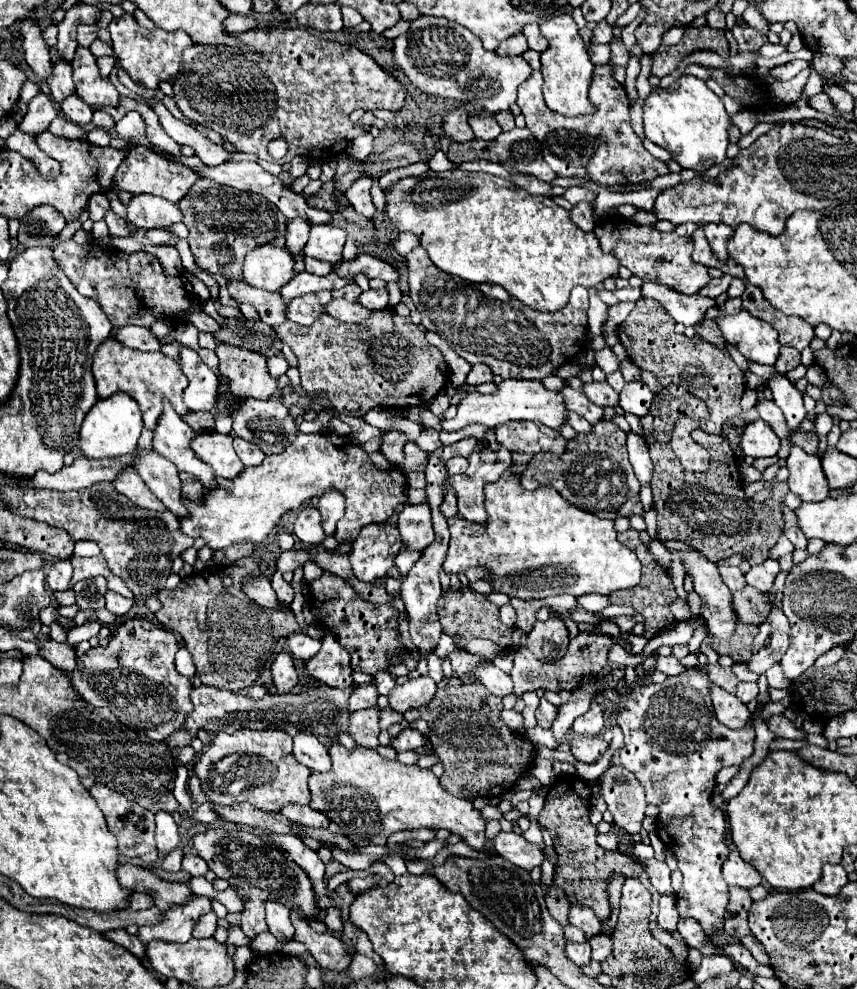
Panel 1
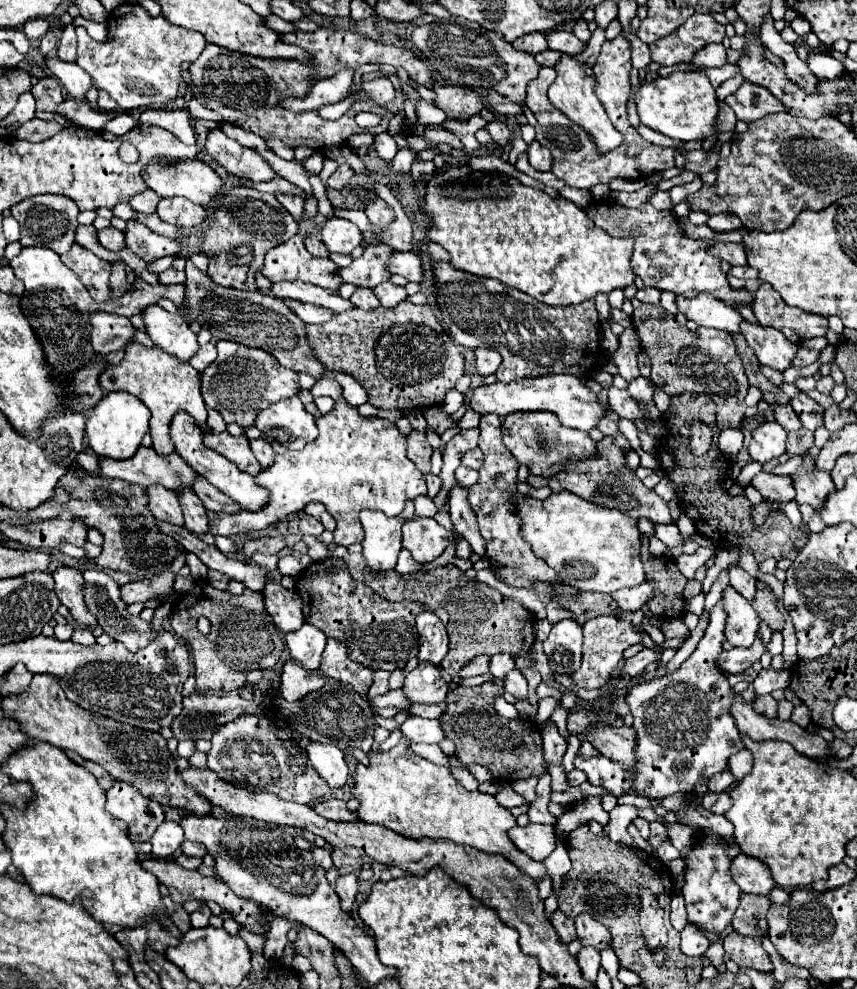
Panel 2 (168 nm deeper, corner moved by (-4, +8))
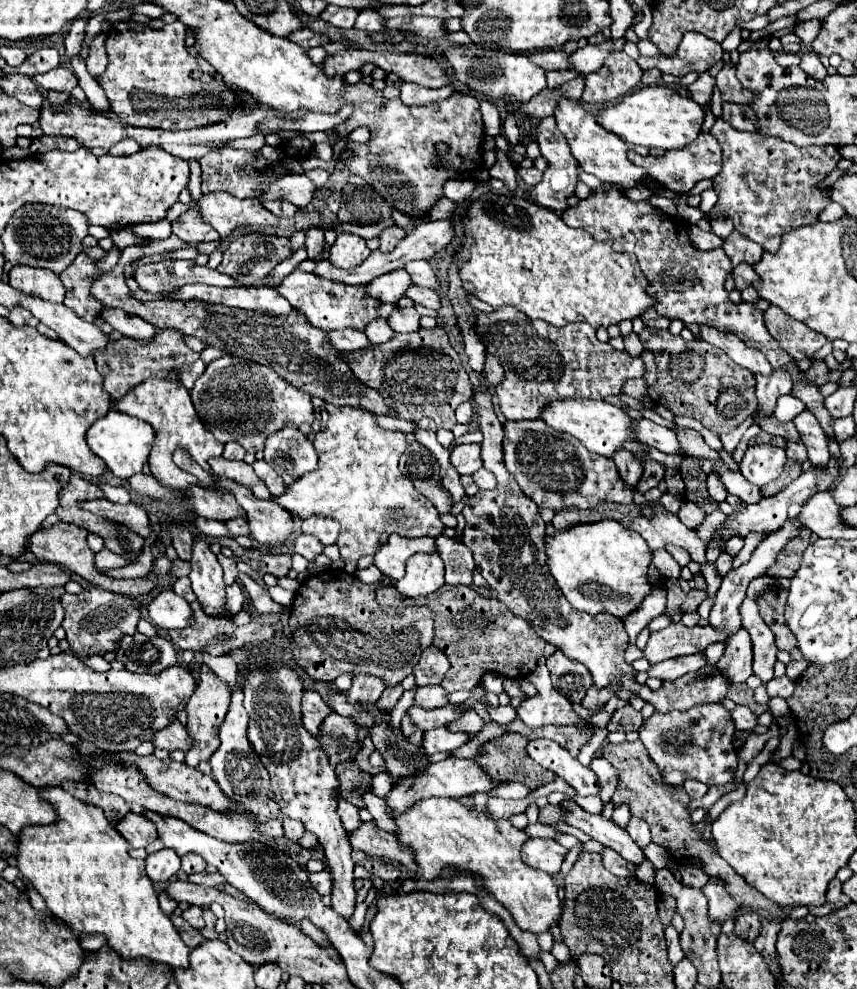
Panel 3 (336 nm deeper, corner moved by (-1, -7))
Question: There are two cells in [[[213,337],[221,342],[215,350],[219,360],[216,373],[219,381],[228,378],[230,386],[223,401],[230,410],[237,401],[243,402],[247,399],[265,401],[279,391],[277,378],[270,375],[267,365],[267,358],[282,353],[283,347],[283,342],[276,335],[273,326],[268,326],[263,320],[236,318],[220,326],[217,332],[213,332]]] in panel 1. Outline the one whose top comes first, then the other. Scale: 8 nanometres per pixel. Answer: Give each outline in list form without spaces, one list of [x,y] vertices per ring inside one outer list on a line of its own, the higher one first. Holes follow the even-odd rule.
[[[230,320],[213,332],[213,337],[221,343],[262,354],[265,358],[282,353],[283,342],[276,335],[274,327],[263,320]]]
[[[220,343],[215,350],[218,356],[217,375],[219,381],[223,378],[228,378],[228,394],[223,399],[224,404],[231,410],[237,401],[245,401],[247,399],[268,400],[275,392],[279,391],[277,378],[272,377],[268,371],[267,358],[257,352],[245,350],[230,346],[229,344]]]

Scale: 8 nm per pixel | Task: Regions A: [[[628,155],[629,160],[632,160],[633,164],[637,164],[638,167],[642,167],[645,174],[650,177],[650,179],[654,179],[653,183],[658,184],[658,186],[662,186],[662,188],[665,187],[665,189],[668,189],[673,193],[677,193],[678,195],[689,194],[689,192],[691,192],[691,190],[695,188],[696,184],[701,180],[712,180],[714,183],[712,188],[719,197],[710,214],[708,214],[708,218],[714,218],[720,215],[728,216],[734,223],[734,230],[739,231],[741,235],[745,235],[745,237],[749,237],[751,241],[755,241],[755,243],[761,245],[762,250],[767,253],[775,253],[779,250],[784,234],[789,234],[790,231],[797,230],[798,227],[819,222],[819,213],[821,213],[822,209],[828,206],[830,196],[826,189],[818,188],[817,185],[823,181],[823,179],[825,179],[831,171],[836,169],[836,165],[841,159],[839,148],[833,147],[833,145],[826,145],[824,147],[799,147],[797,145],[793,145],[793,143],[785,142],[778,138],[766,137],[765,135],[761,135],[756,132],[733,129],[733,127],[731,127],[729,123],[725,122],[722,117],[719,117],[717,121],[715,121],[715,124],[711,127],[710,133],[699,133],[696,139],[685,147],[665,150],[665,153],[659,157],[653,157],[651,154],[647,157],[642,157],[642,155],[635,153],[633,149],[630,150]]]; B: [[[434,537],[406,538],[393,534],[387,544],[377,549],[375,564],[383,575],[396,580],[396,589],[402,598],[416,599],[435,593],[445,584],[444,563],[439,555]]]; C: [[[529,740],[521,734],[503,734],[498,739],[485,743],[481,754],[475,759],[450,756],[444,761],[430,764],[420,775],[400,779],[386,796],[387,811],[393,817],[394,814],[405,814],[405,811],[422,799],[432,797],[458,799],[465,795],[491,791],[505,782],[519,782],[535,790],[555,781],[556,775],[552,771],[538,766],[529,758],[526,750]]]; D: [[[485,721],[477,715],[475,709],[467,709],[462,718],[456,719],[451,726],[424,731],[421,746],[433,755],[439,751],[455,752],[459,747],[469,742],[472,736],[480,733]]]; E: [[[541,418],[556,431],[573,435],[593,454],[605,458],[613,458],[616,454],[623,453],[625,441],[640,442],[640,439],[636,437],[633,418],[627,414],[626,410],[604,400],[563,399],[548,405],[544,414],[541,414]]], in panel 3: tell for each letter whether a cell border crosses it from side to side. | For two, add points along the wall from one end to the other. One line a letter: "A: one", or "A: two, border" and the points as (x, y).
A: two, border (710, 131), (710, 134), (721, 147), (722, 156), (719, 172), (710, 179)
B: two, border (437, 552), (431, 554), (416, 553), (407, 561), (404, 574), (396, 581)
C: two, border (474, 759), (487, 771), (500, 783)
D: two, border (445, 728), (464, 730), (471, 736)
E: one

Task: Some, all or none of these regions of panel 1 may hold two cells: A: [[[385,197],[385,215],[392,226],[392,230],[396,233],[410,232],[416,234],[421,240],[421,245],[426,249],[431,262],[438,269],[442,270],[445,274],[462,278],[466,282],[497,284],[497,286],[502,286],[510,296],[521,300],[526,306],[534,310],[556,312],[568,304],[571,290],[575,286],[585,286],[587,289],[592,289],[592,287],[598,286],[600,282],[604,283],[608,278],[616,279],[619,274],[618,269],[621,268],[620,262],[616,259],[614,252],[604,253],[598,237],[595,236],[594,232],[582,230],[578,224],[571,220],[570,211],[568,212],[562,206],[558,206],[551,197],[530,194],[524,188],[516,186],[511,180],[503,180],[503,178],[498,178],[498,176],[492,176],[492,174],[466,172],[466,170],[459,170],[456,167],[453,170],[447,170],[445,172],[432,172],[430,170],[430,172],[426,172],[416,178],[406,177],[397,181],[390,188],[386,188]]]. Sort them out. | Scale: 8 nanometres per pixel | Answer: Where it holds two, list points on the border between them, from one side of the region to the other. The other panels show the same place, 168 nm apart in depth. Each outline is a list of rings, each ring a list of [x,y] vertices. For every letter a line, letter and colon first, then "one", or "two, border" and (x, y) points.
A: one

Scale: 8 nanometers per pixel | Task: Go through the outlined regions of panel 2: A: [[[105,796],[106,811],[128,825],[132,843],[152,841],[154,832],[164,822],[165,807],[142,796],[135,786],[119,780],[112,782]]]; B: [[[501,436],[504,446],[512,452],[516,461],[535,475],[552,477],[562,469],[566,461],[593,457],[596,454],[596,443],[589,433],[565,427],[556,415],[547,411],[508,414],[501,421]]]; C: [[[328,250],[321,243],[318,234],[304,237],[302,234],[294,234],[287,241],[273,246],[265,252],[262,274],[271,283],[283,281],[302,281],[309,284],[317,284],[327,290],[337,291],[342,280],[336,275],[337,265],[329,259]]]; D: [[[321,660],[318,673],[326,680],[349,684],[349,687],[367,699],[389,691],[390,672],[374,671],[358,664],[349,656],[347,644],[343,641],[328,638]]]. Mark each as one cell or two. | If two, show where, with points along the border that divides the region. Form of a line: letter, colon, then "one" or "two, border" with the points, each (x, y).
A: one
B: one
C: two, border (305, 237), (304, 246), (311, 255), (328, 258)
D: two, border (375, 671), (372, 675), (372, 681), (364, 693), (365, 696)

